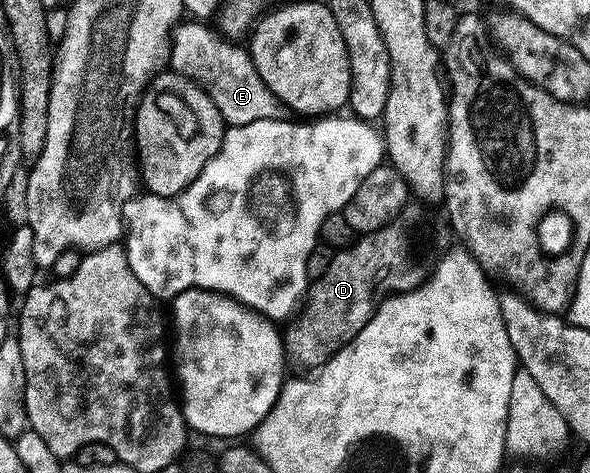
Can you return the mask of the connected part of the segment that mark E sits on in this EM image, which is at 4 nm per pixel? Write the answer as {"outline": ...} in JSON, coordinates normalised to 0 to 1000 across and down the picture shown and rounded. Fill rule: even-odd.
{"outline":[[[344,44],[305,47],[286,80],[288,140],[303,156],[354,188],[358,211],[368,222],[380,262],[400,268],[422,264],[429,256],[478,252],[483,228],[473,207],[459,195],[456,180],[442,171],[442,154],[432,150],[424,106],[403,99],[376,82],[361,59]]]}

